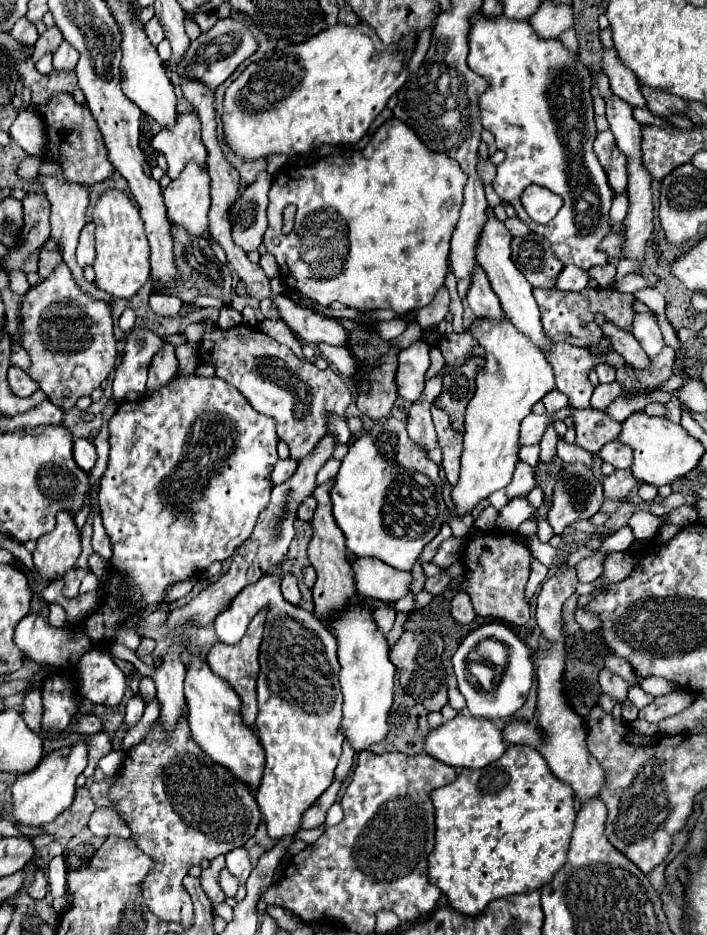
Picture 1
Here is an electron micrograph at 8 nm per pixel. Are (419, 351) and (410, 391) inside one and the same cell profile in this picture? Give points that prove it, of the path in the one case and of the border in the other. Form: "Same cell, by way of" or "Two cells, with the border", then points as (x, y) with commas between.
Same cell, by way of (419, 373)

